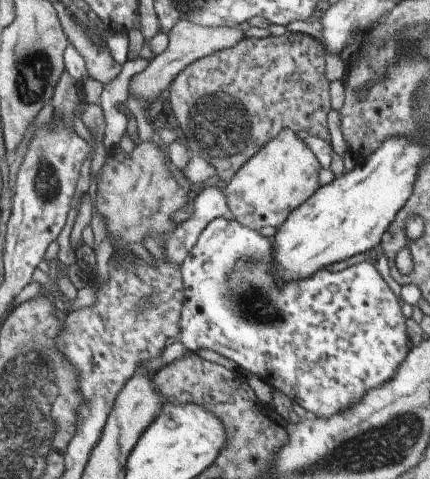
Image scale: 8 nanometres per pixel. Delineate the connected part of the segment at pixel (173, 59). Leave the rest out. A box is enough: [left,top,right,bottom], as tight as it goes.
[128,20,244,106]

